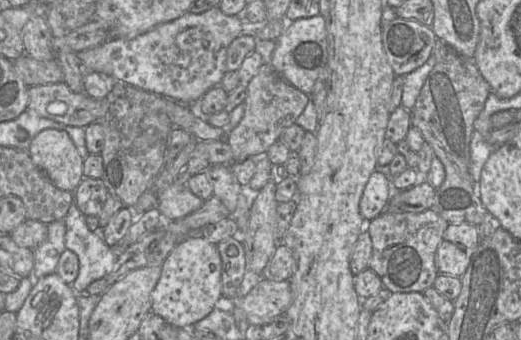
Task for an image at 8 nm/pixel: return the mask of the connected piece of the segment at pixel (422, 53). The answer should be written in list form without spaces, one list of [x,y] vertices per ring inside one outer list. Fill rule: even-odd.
[[[400,17],[384,24],[382,45],[395,75],[406,75],[422,66],[430,57],[436,35],[431,26]]]

